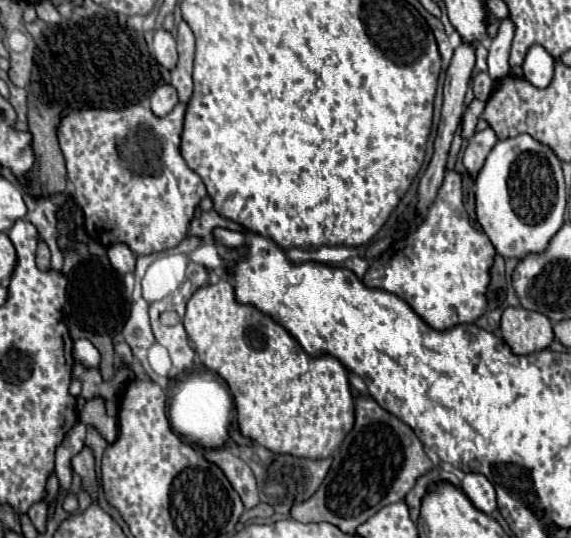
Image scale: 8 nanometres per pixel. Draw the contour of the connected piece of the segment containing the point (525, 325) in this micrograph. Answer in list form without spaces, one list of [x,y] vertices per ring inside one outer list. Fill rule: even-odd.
[[[508,307],[500,319],[500,331],[514,355],[528,355],[546,349],[554,341],[550,319],[522,307]]]

